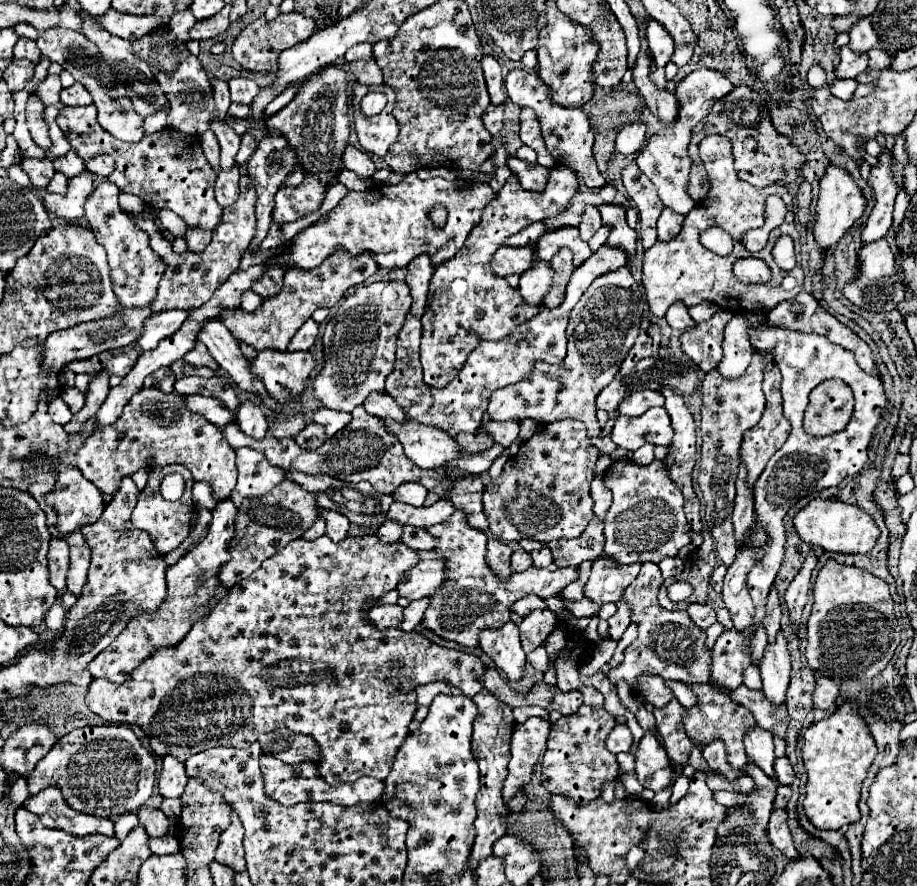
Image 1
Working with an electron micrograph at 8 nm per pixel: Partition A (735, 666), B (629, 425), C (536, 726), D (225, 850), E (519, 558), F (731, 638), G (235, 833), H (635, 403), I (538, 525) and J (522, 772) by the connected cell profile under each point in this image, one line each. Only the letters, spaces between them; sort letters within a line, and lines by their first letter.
A F
B
C J
D G
E
H
I

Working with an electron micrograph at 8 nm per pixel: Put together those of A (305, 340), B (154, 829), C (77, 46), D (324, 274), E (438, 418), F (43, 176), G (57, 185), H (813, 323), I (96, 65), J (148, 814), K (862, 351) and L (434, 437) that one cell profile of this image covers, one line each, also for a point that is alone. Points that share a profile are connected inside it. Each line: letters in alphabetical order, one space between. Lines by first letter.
A
B J
C I
D
E
F
G
H K
L

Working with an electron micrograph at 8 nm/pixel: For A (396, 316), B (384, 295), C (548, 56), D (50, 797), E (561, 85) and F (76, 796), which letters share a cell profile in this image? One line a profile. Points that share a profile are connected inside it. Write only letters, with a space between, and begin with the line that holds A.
A B
C E
D
F

